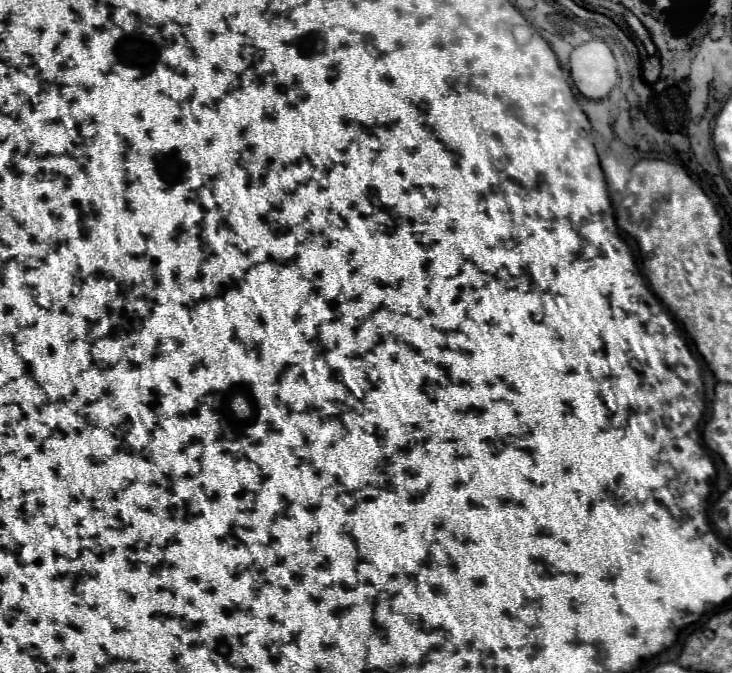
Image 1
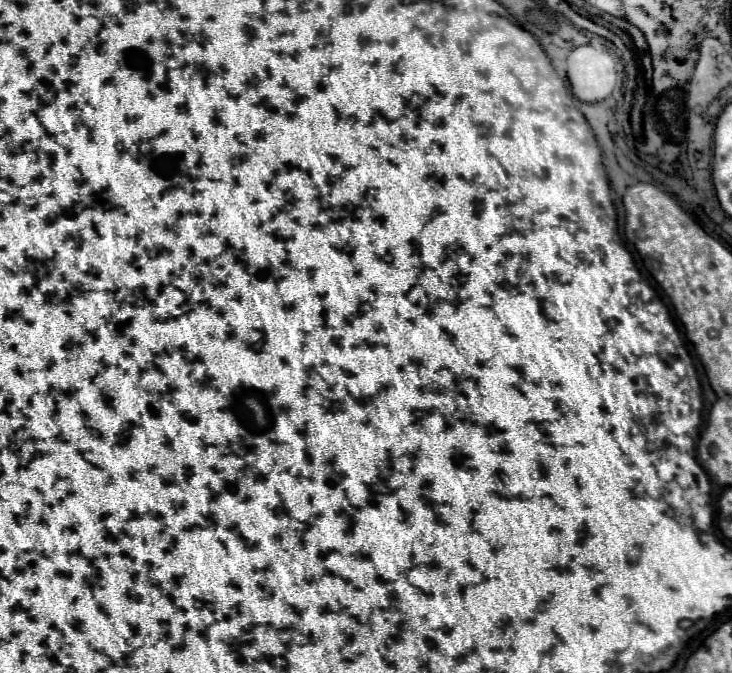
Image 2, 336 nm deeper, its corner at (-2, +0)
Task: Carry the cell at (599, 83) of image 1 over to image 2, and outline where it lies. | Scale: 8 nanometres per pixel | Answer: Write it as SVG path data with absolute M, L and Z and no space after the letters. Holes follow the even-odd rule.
M578 46L568 56L568 80L578 100L606 100L618 80L614 58L604 48Z

